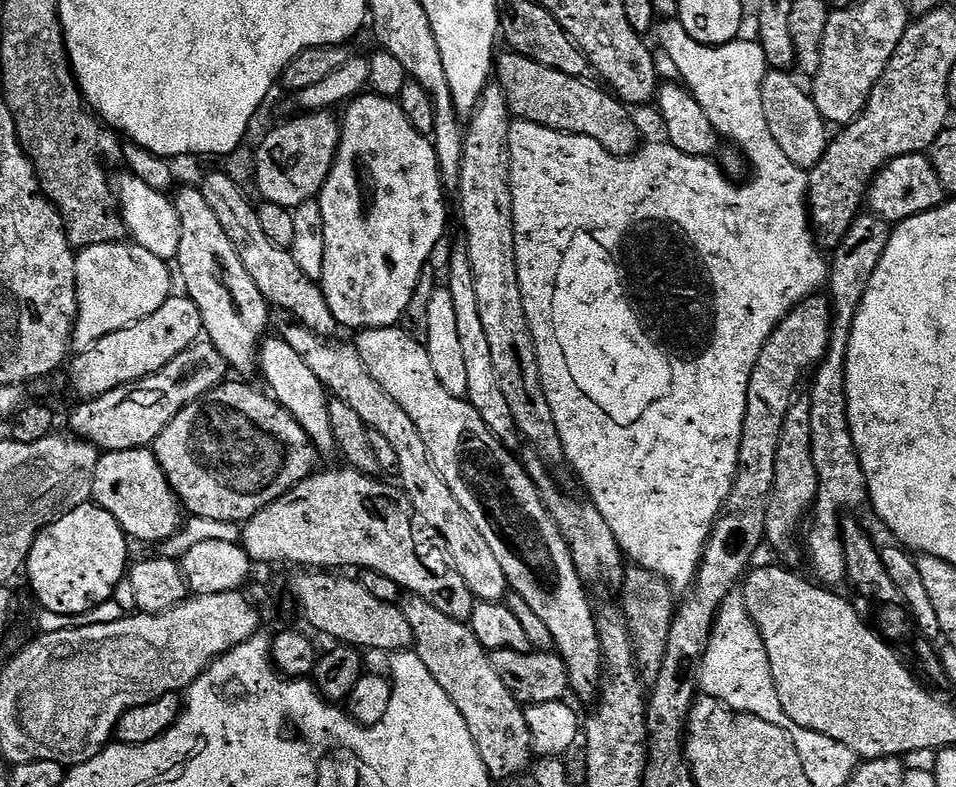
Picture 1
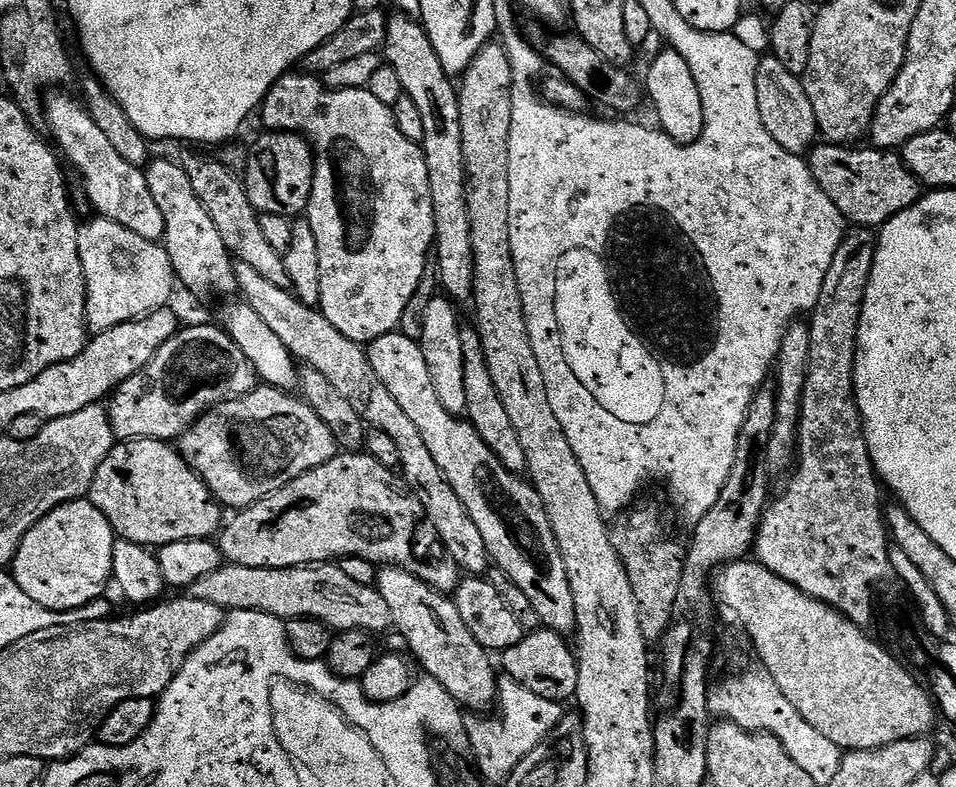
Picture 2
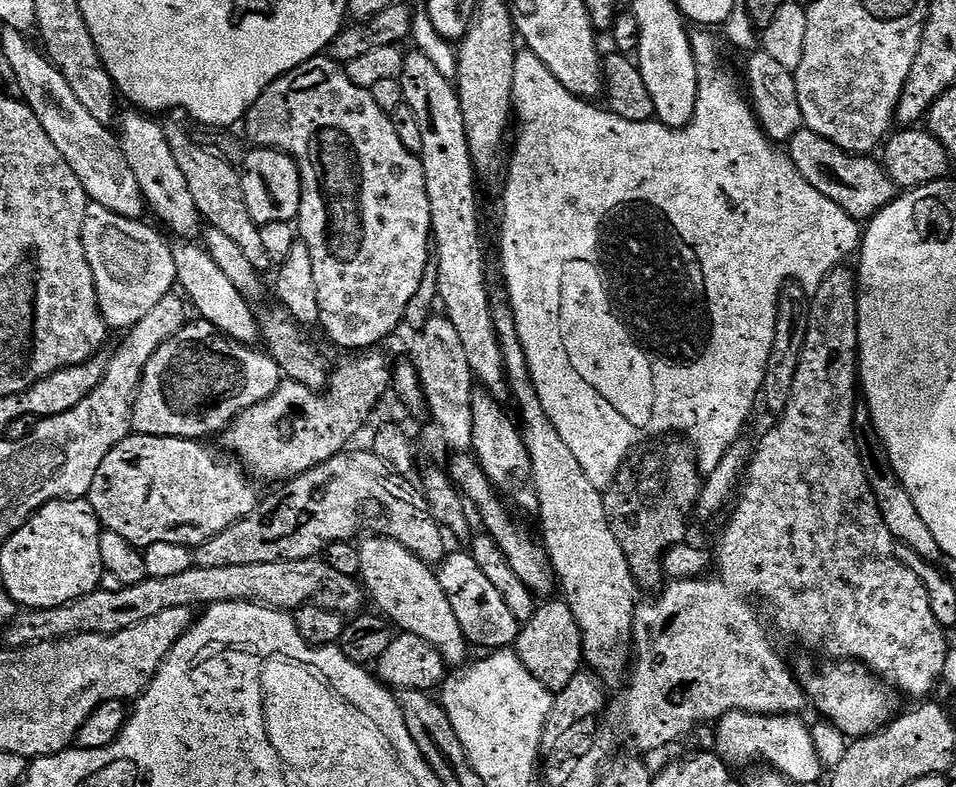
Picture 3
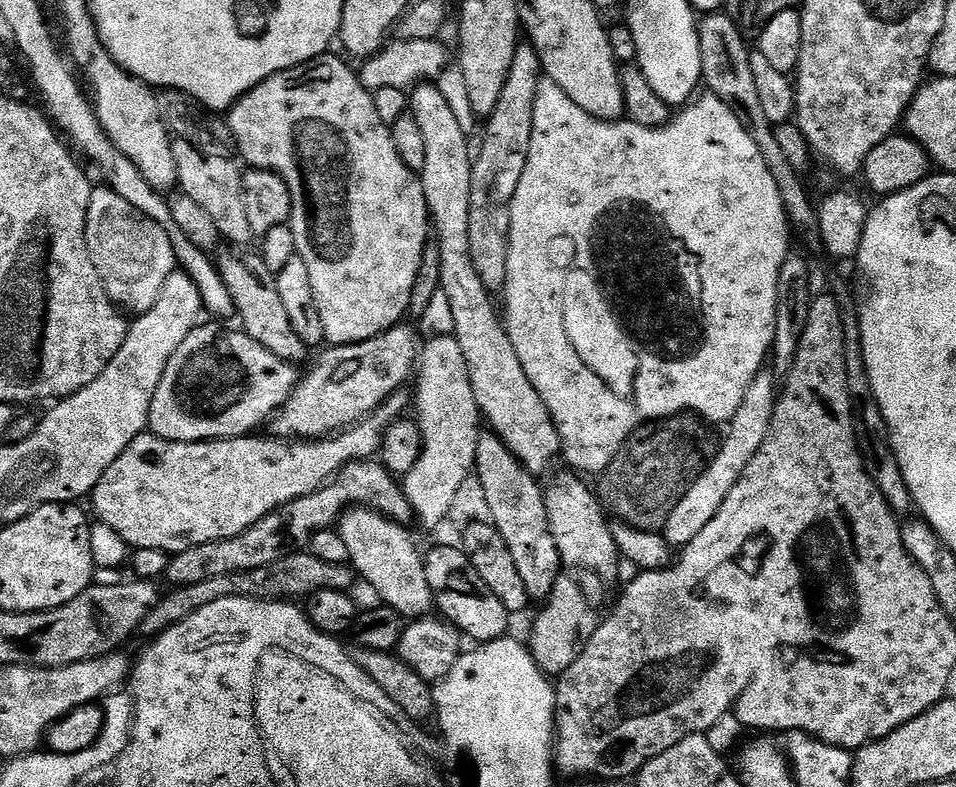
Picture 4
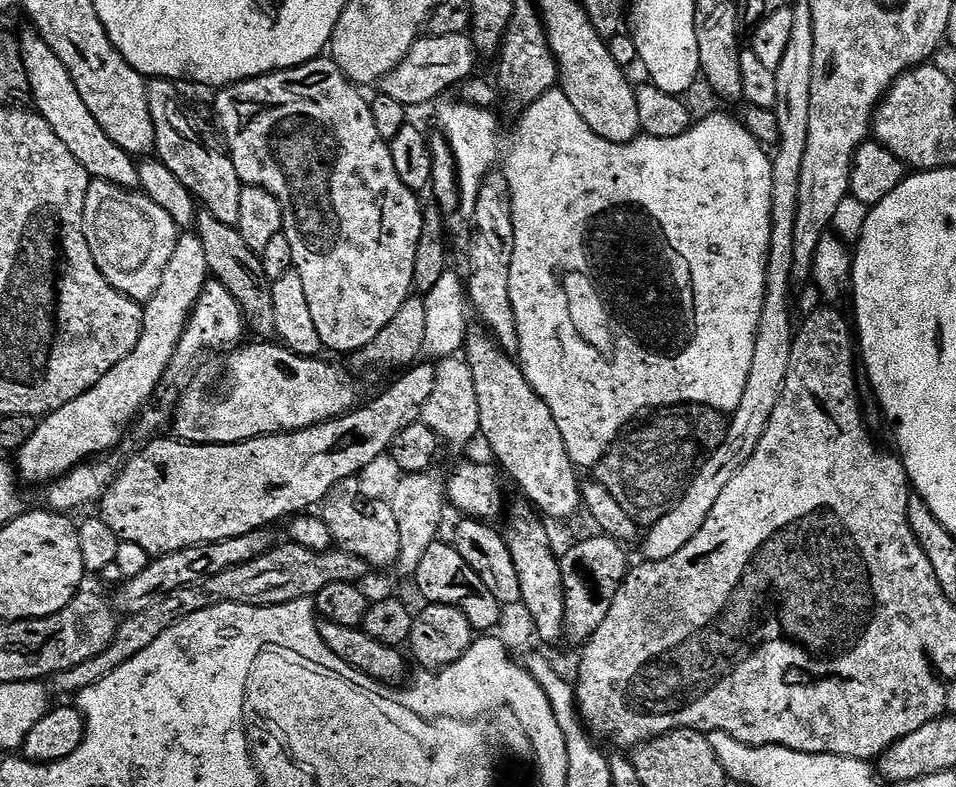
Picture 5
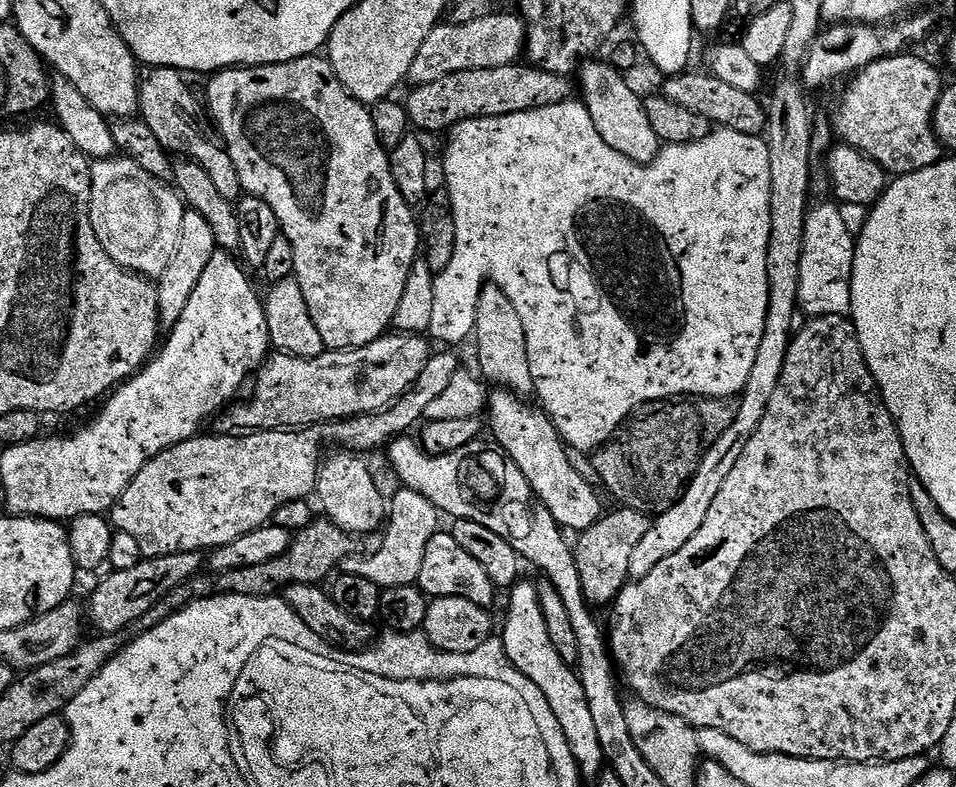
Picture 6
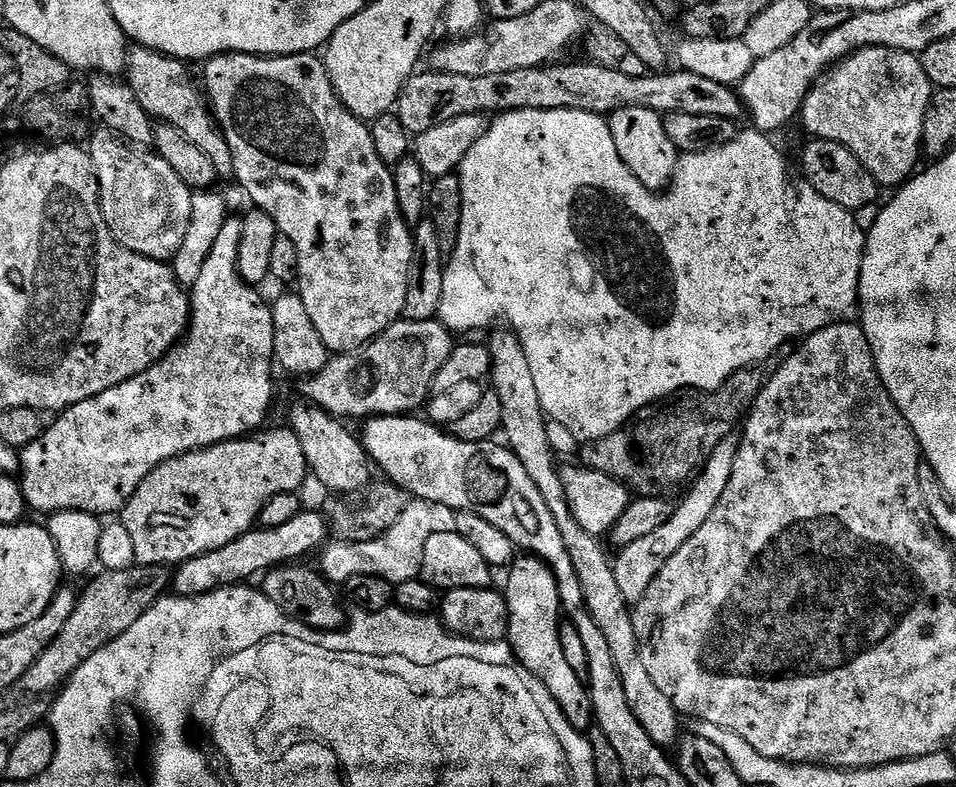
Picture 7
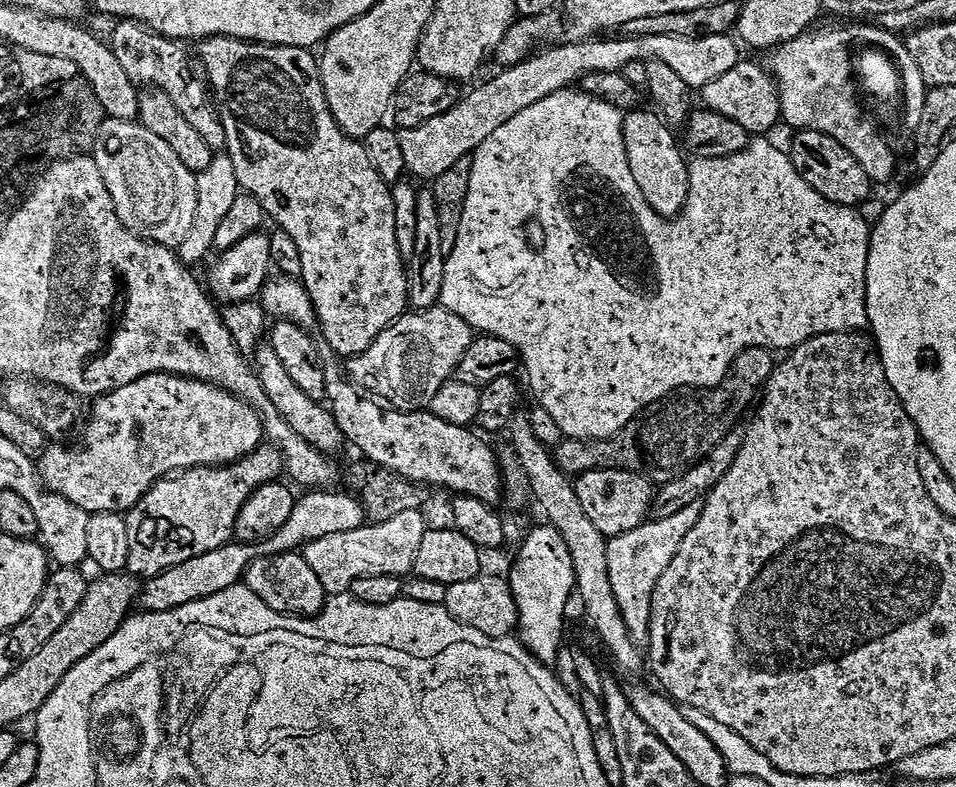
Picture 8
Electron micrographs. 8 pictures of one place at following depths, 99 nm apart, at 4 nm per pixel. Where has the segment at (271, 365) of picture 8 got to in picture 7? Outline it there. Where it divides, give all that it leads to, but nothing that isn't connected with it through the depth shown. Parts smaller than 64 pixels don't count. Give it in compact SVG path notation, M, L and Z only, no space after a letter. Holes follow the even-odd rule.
M299 402L292 408L292 413L289 414L287 423L290 425L294 434L298 434L298 442L302 442L302 454L306 454L306 462L308 463L309 473L321 484L324 488L329 488L327 491L332 494L339 494L344 498L352 498L357 494L363 493L369 487L370 479L368 480L368 468L370 469L370 461L367 452L364 451L364 445L361 437L356 436L347 428L343 419L332 416L326 410L316 407L315 404L307 402Z

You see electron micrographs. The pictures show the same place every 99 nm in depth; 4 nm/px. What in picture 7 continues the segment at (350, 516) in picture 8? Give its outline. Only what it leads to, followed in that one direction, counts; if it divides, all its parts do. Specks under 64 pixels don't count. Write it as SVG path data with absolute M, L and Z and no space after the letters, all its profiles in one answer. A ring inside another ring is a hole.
M302 510L283 526L273 528L257 526L218 550L210 550L206 554L198 554L198 558L190 558L175 569L170 585L171 591L176 596L201 596L219 588L235 588L251 581L248 580L251 576L259 577L272 568L303 561L305 559L303 556L310 555L312 551L315 553L329 536L328 523L324 521L323 511Z

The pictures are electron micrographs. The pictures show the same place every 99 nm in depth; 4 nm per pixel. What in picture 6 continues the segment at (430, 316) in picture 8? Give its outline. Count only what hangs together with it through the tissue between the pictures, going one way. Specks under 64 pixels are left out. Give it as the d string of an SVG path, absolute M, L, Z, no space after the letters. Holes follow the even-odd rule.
M393 331L379 336L361 348L348 348L344 352L326 350L318 358L298 358L287 352L269 355L251 385L252 397L245 404L236 402L223 413L225 429L247 430L248 432L274 432L277 430L299 430L338 420L348 420L352 416L365 416L371 412L383 412L402 394L406 394L418 382L418 374L426 370L430 355L429 341L414 332Z

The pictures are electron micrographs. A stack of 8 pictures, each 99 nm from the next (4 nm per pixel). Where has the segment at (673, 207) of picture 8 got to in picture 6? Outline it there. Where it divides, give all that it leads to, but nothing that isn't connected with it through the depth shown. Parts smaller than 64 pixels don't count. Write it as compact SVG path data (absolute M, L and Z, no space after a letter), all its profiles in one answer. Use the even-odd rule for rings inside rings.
M588 62L579 69L580 84L578 80L578 92L582 97L584 108L590 114L590 118L594 122L594 130L598 130L598 134L602 134L602 142L606 142L606 146L610 146L610 150L618 150L618 154L622 154L626 158L630 158L639 164L650 164L660 153L661 142L658 134L654 134L654 129L650 127L650 121L646 118L646 110L644 109L644 100L639 96L630 85L627 84L625 73L613 68L611 63L592 64L596 62Z

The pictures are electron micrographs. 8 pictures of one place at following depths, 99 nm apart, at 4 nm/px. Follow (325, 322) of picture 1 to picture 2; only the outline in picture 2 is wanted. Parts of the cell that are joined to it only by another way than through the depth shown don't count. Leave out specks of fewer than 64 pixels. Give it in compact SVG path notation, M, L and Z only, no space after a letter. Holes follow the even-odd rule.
M188 152L184 157L179 157L178 162L186 170L186 178L190 178L190 186L194 186L194 194L198 194L202 206L206 206L206 214L210 214L210 219L214 221L222 242L226 242L226 250L233 261L258 270L258 274L274 282L274 286L288 288L288 275L283 255L278 250L272 249L262 234L261 213L257 212L250 202L244 189L243 179L237 173L226 170L226 166L222 166L216 158L207 160L204 156L195 156L194 153Z

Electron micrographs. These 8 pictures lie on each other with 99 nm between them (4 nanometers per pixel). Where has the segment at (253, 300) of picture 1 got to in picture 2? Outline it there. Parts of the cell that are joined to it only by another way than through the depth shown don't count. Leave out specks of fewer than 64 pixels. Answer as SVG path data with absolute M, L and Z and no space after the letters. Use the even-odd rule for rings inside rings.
M175 159L155 160L147 165L144 177L150 186L150 195L158 205L158 210L162 210L164 219L162 243L172 263L175 279L179 283L181 280L196 296L235 297L238 289L234 261L226 250L226 242L222 242L214 221L210 219L210 214L206 214L206 206L202 206L198 194L194 194L194 186L190 186L186 170Z

